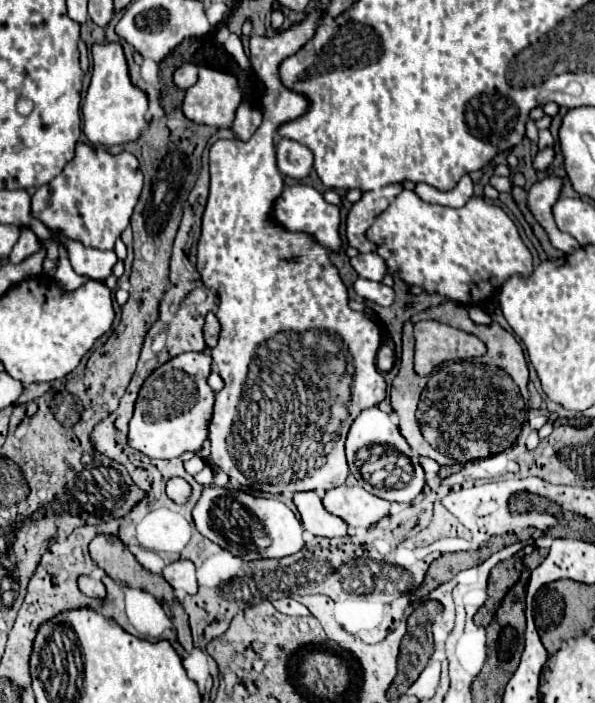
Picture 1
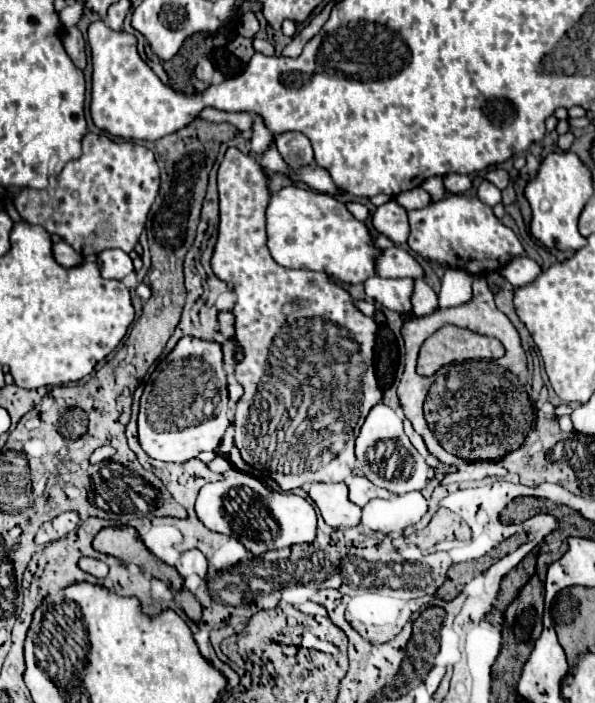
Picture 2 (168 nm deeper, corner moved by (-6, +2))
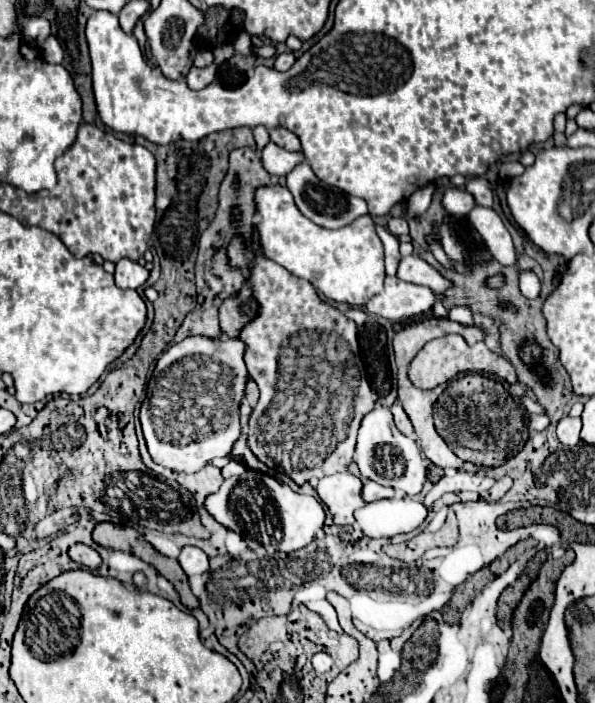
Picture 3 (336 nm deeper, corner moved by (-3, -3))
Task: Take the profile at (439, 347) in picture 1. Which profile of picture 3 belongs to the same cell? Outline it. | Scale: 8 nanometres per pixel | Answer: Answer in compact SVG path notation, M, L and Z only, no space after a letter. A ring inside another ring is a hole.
M447 334L443 338L435 338L431 342L427 342L423 346L423 350L419 350L419 354L413 358L411 366L409 366L409 380L421 388L421 390L429 390L435 388L439 384L447 384L451 378L455 378L459 372L483 372L483 374L495 374L503 380L507 380L509 384L515 382L515 374L511 372L511 364L507 360L503 360L501 356L493 354L485 342L477 342L473 346L469 346L463 336L457 334Z

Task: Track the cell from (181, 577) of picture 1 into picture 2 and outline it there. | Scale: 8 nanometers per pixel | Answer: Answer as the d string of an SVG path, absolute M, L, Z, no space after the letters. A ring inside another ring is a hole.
M188 549L182 553L182 557L176 561L176 569L182 577L190 577L190 575L200 575L206 577L206 557L200 549Z

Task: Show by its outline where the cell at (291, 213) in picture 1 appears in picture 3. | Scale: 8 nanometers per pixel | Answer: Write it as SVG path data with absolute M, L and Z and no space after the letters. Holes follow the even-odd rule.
M283 186L259 188L255 192L255 202L261 214L257 232L267 258L291 274L309 280L325 298L351 306L363 306L373 294L383 290L383 244L375 232L371 216L357 218L351 226L341 226L339 230L315 226L315 222L299 214L291 192Z

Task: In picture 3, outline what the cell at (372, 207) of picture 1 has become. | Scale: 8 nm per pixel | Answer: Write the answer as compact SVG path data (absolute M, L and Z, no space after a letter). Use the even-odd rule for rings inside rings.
M389 218L389 224L387 224L387 226L389 226L389 232L391 232L393 236L403 236L403 234L409 232L405 218Z

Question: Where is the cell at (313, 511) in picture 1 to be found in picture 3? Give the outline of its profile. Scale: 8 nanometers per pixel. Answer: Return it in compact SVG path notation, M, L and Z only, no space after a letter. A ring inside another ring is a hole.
M349 472L321 478L315 490L337 526L353 524L353 512L365 504L361 500L361 480Z

